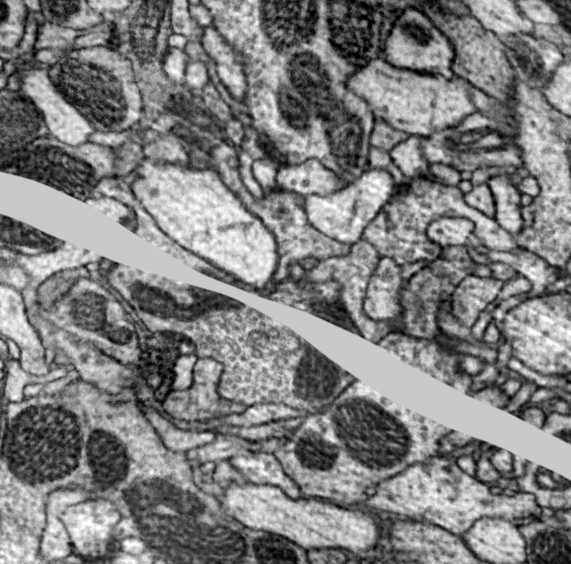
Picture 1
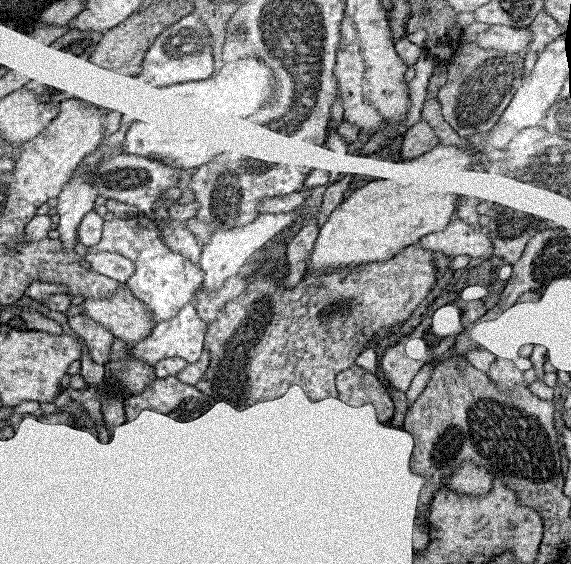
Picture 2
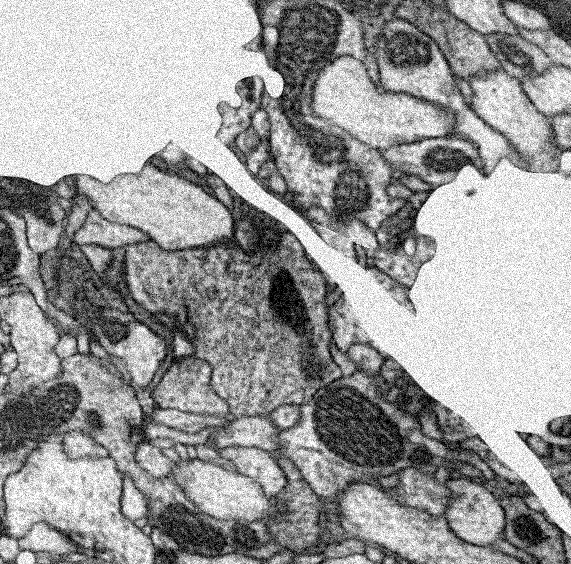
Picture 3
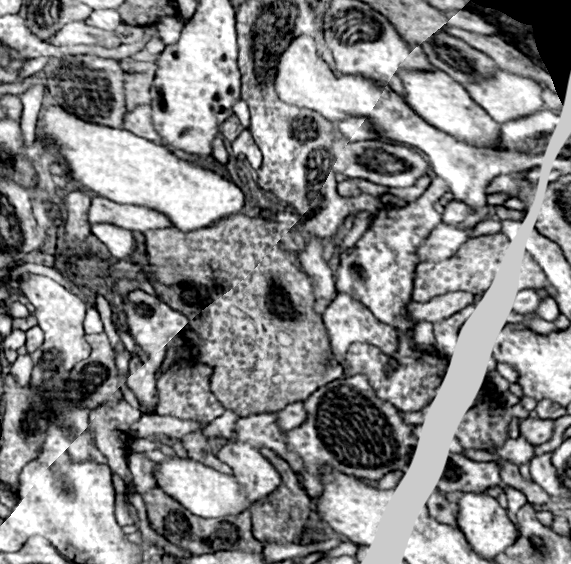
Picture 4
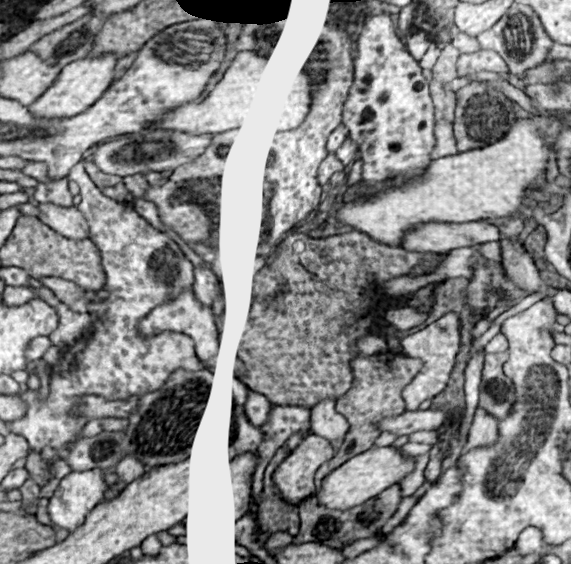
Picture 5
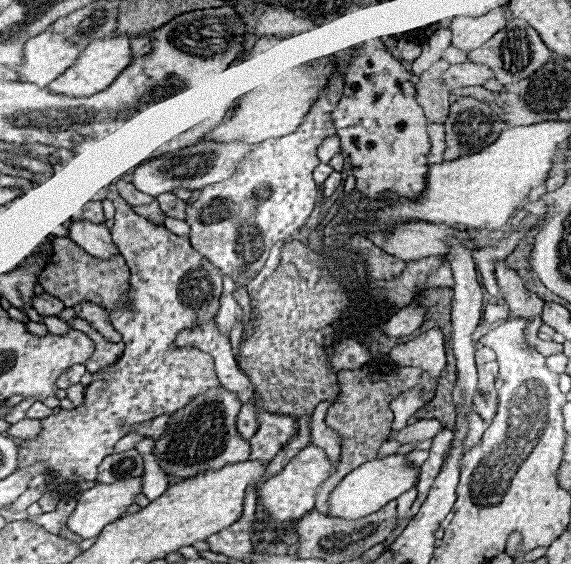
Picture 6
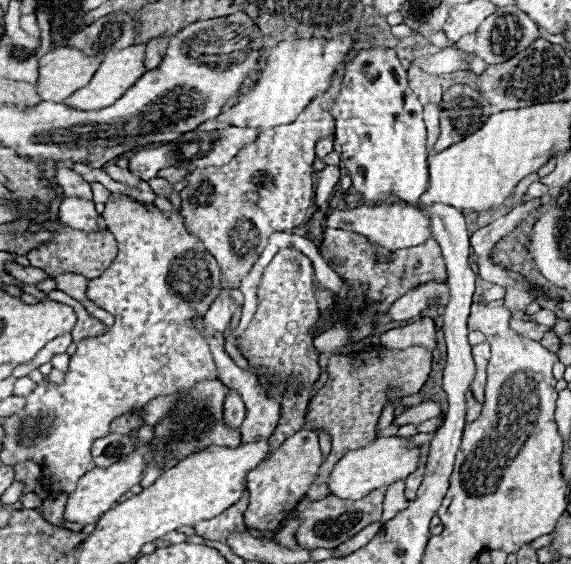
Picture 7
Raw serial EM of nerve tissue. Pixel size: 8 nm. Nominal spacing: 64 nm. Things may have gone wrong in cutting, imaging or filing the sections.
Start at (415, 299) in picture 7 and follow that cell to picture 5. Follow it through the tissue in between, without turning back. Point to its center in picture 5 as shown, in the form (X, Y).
(404, 319)

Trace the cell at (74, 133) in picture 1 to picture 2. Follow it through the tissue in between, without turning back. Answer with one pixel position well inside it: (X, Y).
(531, 102)

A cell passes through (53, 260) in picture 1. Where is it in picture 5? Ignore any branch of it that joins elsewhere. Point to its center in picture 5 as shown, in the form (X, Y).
(442, 238)

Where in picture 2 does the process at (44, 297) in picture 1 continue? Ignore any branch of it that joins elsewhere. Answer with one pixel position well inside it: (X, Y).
(488, 280)

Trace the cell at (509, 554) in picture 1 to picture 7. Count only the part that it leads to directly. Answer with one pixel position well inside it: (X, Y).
(97, 492)

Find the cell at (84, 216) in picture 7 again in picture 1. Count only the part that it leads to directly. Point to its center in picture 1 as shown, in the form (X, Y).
(444, 233)

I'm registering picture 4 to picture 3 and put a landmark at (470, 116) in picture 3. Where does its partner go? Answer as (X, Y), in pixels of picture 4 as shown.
(413, 122)

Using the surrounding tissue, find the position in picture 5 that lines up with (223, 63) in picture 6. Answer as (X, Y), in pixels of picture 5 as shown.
(215, 71)

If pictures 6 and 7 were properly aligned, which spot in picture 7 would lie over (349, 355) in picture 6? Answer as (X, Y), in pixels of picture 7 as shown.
(342, 341)

